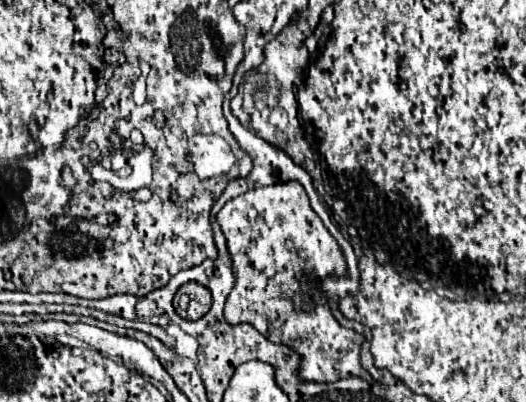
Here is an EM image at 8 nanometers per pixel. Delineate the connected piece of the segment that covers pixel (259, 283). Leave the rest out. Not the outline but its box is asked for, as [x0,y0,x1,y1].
[216,180,364,382]

